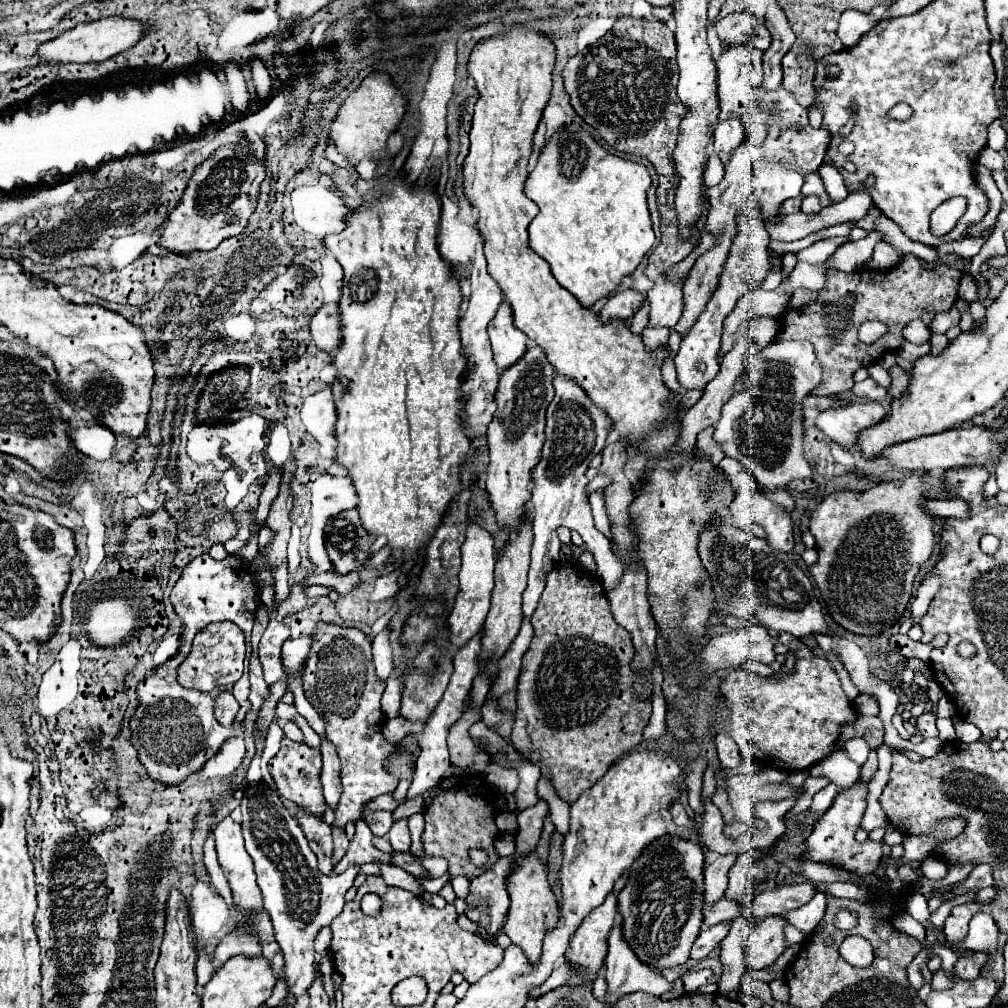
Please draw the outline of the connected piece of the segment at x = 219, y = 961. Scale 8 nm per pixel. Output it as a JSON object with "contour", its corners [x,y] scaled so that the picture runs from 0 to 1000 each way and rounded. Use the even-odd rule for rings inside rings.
{"contour":[[[235,922],[233,926],[225,928],[213,941],[213,949],[211,949],[213,959],[217,961],[231,947],[257,949],[259,947],[259,939],[255,936],[255,930],[249,924],[243,924],[243,922]]]}

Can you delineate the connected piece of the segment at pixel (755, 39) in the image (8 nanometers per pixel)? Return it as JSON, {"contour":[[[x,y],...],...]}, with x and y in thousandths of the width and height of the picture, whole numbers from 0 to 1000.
{"contour":[[[725,13],[709,23],[711,35],[719,45],[739,43],[747,49],[763,49],[765,35],[759,29],[757,21],[751,19],[747,13]]]}

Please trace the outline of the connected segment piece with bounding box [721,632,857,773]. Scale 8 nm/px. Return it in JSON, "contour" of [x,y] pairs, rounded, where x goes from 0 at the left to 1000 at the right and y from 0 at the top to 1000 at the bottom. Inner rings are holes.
{"contour":[[[773,628],[772,634],[791,650],[787,668],[775,666],[775,668],[769,668],[767,674],[763,674],[763,672],[747,670],[739,664],[733,664],[729,668],[723,668],[723,672],[715,680],[715,686],[717,686],[717,691],[725,705],[725,719],[723,719],[721,729],[731,738],[736,754],[751,754],[755,759],[785,767],[785,765],[803,763],[805,759],[822,751],[826,745],[826,739],[830,737],[830,733],[834,729],[834,717],[848,715],[850,705],[848,705],[846,697],[842,695],[842,691],[836,688],[832,672],[820,654],[811,652],[795,634],[783,628]],[[741,701],[747,701],[751,705],[751,709],[741,709]]]}

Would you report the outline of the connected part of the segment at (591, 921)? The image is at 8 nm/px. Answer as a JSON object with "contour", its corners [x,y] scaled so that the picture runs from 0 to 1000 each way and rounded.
{"contour":[[[604,886],[598,898],[590,900],[580,910],[578,918],[574,918],[570,930],[566,932],[566,941],[563,945],[563,951],[582,961],[582,965],[578,967],[580,975],[590,973],[592,963],[600,953],[602,928],[604,922],[610,918],[610,906],[612,906],[612,888]]]}

